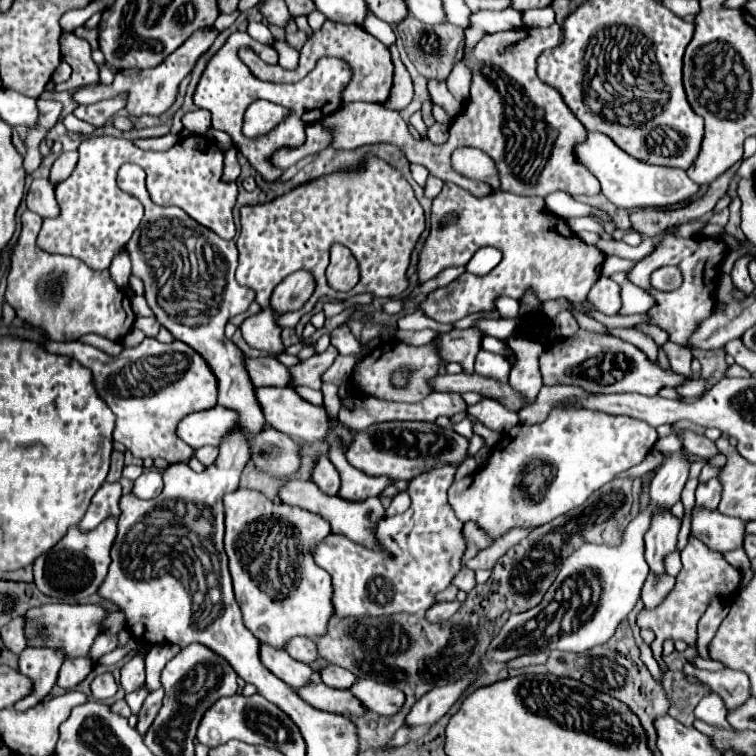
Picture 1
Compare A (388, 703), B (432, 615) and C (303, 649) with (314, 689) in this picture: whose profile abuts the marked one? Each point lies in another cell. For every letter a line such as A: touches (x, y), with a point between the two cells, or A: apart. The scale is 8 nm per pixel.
A: touches (358, 699)
B: apart
C: apart

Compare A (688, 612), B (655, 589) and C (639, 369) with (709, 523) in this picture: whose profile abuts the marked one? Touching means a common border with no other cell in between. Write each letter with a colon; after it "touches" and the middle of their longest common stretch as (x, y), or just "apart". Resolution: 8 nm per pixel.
A: touches (706, 544)
B: apart
C: apart

